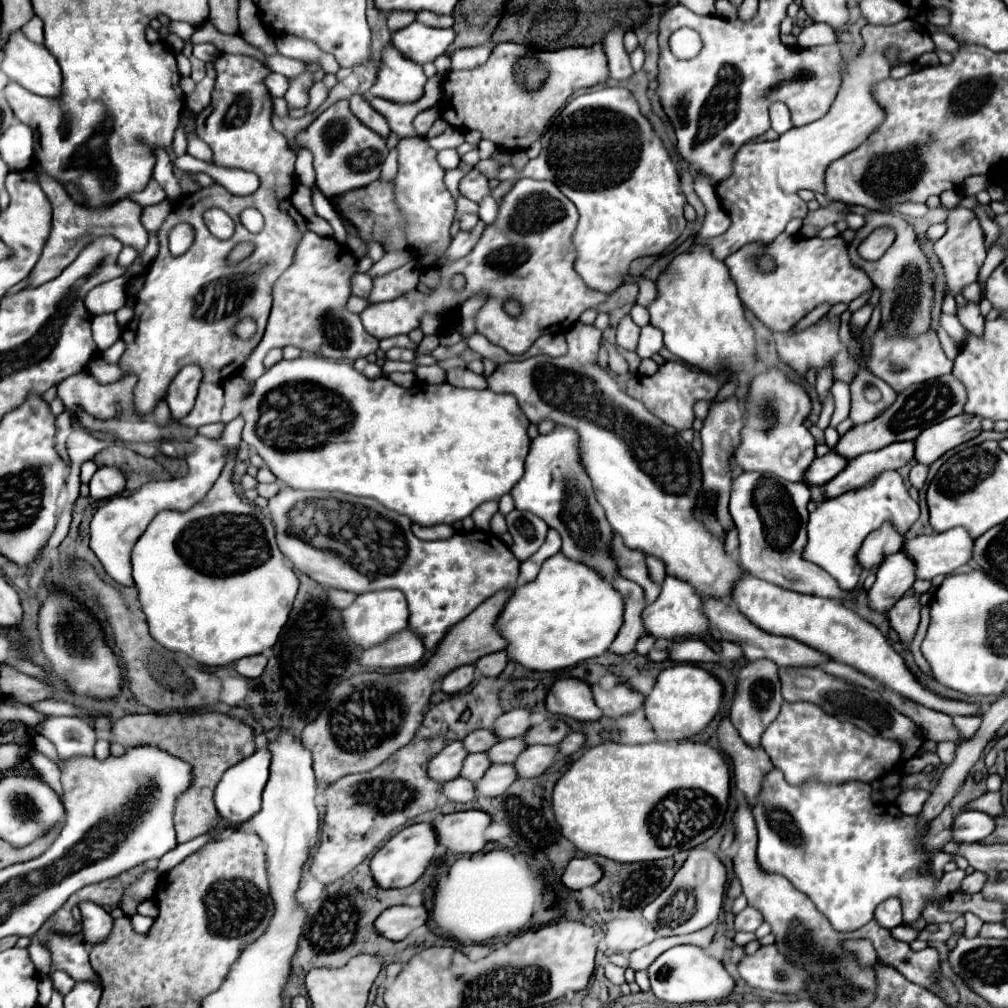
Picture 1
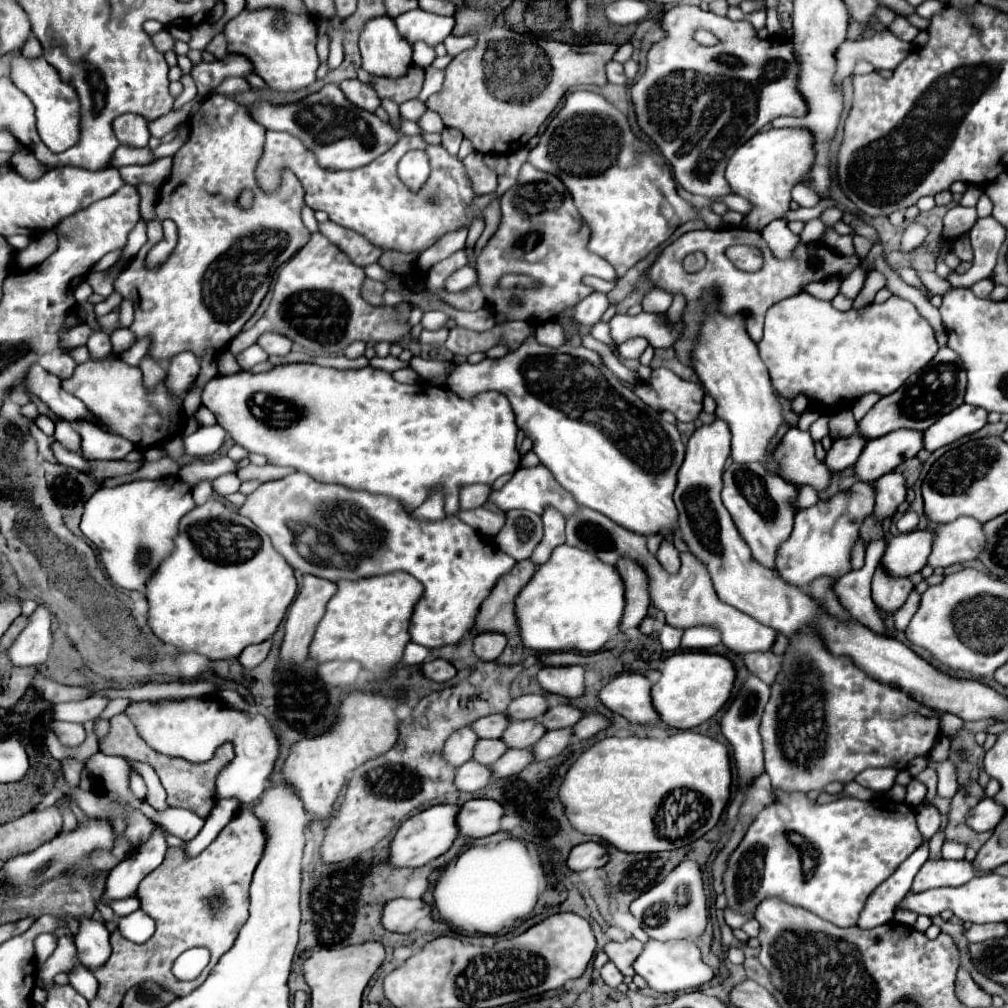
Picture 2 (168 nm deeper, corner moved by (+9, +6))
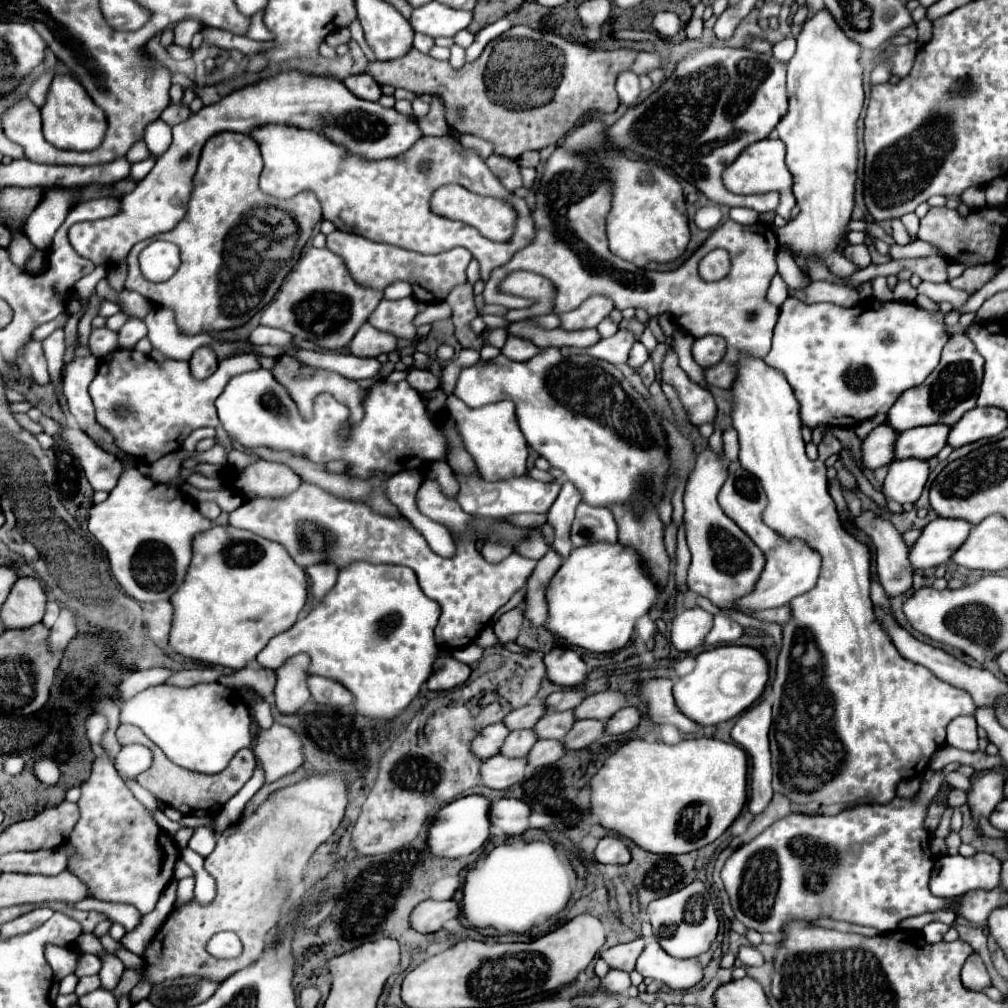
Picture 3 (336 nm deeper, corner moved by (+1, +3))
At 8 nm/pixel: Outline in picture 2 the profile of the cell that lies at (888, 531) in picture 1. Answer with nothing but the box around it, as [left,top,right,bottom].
[874,472,906,524]

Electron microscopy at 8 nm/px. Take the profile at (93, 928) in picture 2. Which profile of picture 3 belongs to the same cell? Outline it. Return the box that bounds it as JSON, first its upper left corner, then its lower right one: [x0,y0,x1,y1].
[100,953,124,991]

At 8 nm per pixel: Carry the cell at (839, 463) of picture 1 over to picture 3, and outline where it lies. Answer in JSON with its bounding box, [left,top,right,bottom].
[862,425,898,469]

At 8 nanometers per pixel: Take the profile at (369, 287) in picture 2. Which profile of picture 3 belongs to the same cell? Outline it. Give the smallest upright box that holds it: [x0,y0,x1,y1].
[368,297,418,339]

